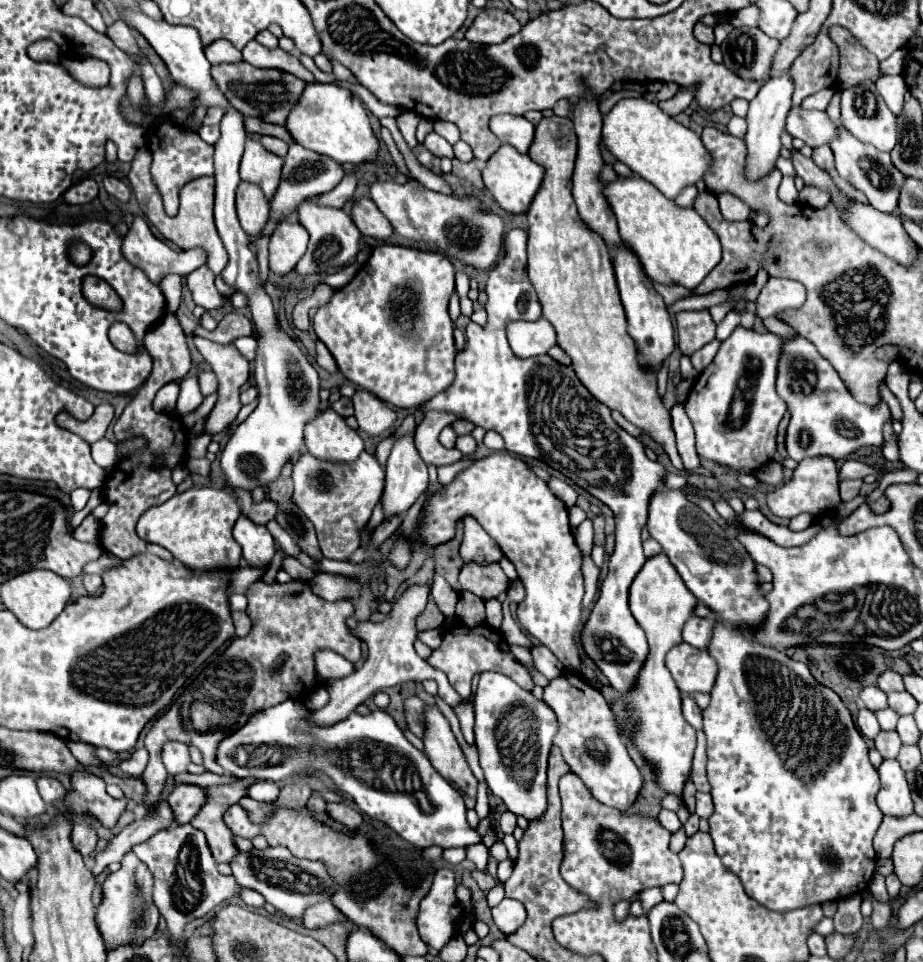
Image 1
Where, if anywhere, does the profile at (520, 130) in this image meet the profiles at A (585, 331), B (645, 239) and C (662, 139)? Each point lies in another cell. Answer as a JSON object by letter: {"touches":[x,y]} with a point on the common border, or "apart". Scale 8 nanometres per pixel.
{"A":{"touches":[533,139]},"B":"apart","C":"apart"}

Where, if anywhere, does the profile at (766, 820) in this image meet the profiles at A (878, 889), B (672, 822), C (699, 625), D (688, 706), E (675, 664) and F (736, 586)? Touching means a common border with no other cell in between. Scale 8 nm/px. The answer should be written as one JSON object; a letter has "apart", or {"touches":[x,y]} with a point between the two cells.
{"A":{"touches":[870,882]},"B":"apart","C":{"touches":[712,634]},"D":{"touches":[702,719]},"E":{"touches":[717,667]},"F":{"touches":[726,622]}}

